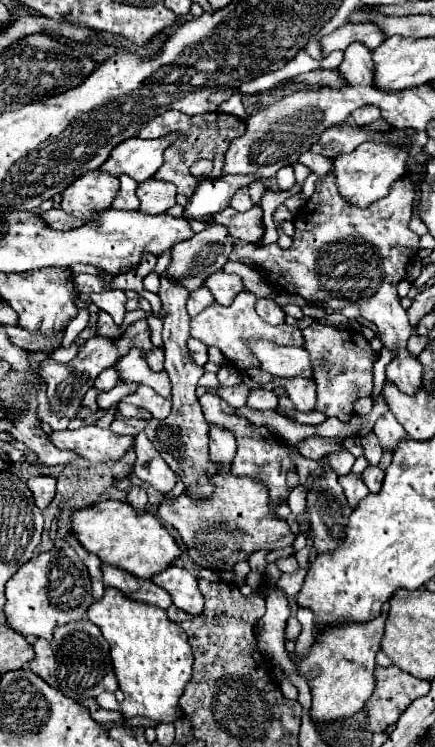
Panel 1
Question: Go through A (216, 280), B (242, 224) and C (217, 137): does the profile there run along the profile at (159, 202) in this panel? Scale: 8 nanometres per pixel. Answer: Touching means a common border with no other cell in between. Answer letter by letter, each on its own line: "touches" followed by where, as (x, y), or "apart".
A: apart
B: apart
C: touches (167, 181)

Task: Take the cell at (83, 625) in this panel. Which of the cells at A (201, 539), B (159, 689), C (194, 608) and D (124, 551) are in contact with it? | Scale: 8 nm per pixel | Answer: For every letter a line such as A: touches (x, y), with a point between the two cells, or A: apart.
A: apart
B: touches (109, 649)
C: apart
D: apart

